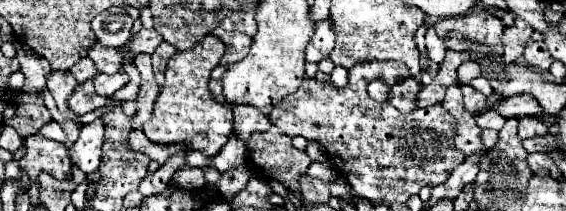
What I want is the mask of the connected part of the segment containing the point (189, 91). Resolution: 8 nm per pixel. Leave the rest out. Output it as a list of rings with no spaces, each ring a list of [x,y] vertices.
[[[204,36],[194,48],[186,52],[176,52],[166,66],[166,82],[162,92],[154,104],[154,114],[148,122],[144,122],[144,134],[158,144],[170,142],[196,142],[196,150],[204,152],[206,156],[218,154],[218,150],[228,142],[232,134],[232,108],[226,104],[218,104],[210,90],[210,72],[218,66],[224,54],[224,42],[216,36]]]

